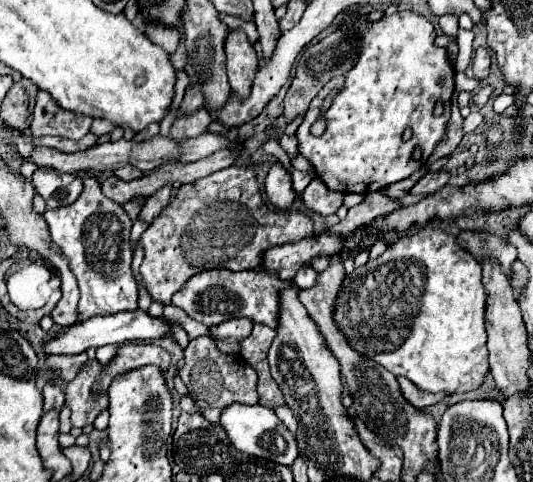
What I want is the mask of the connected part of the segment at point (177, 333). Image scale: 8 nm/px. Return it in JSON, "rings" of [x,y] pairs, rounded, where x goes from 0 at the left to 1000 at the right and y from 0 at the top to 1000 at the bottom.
{"rings":[[[321,668],[321,685],[313,685],[313,693],[310,693],[310,697],[325,701],[340,722],[351,722],[351,710],[358,705],[358,701],[351,697],[351,689],[347,689],[332,668]]]}

